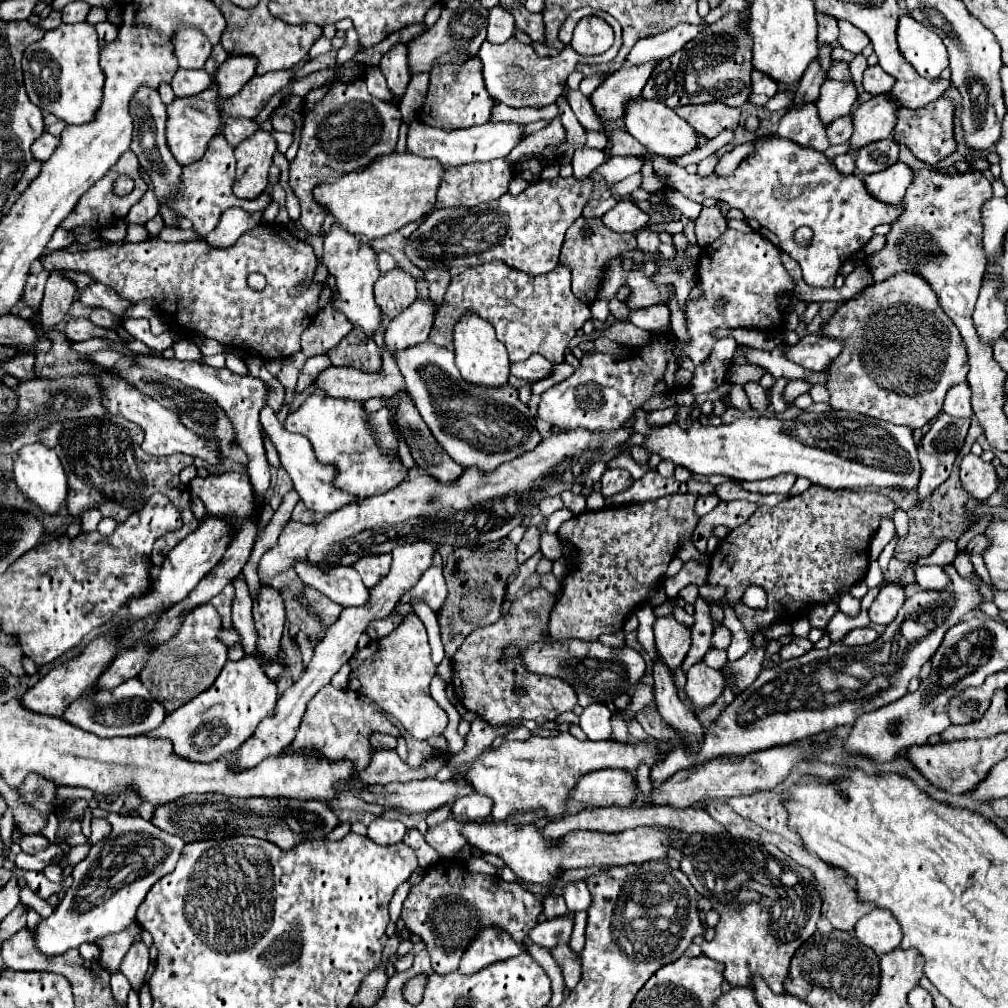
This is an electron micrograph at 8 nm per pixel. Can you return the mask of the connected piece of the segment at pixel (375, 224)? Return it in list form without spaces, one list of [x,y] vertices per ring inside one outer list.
[[[389,153],[377,157],[375,163],[363,169],[347,173],[333,185],[317,187],[313,195],[319,205],[327,205],[327,211],[343,229],[371,241],[427,217],[435,209],[435,195],[441,177],[443,167],[435,159],[417,157],[413,153]]]

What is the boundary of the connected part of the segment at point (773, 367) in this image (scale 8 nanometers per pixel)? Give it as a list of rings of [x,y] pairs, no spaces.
[[[779,345],[775,347],[773,351],[759,351],[759,349],[753,349],[753,347],[743,347],[743,355],[747,359],[747,363],[753,363],[753,365],[759,365],[759,367],[765,367],[773,377],[785,377],[785,379],[807,379],[811,377],[813,373],[787,361],[781,351],[783,351],[785,345]]]

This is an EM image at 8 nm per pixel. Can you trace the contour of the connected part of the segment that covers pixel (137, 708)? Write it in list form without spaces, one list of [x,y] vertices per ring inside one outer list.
[[[139,679],[121,683],[115,689],[93,687],[75,699],[63,713],[63,719],[69,725],[75,725],[83,731],[91,731],[99,737],[121,737],[121,735],[143,735],[159,727],[165,719],[165,709],[151,697],[145,685]]]

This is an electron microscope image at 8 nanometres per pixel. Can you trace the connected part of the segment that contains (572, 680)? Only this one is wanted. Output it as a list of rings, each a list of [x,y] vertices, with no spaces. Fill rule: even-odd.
[[[547,637],[547,641],[533,643],[525,651],[515,649],[515,647],[507,649],[505,655],[507,657],[523,655],[527,669],[531,669],[533,673],[559,677],[559,679],[567,681],[569,685],[573,685],[581,707],[587,707],[591,703],[611,705],[615,701],[615,697],[619,697],[623,693],[631,693],[631,689],[635,689],[635,685],[639,683],[639,679],[645,673],[645,659],[639,651],[635,651],[627,645],[625,647],[607,647],[599,641],[595,641],[595,643],[587,643],[587,641],[579,641],[579,639],[555,641],[555,639]]]

